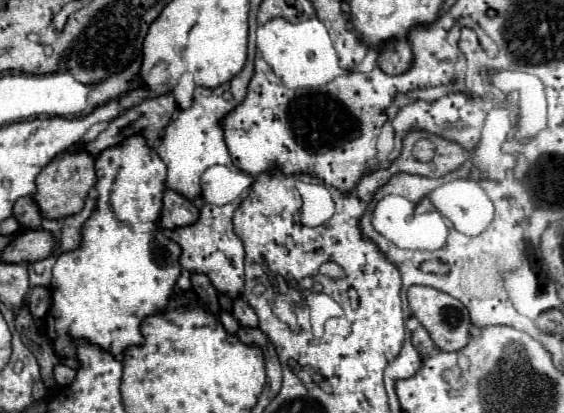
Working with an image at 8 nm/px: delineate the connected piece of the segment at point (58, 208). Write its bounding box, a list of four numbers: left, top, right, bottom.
[35,149,97,219]

